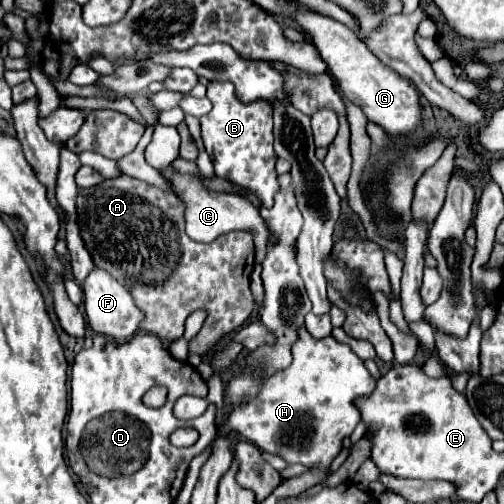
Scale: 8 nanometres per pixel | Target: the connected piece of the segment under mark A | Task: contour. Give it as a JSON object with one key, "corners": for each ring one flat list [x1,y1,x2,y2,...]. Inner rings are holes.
{"corners":[[120,175,116,179,108,179,96,187,80,189,78,193,78,225,82,239,94,259,94,263,108,273,112,273,118,281,122,281,128,289,136,307,144,313,144,321,140,329,152,335,158,335,166,341,176,341,184,335,184,321,196,309,206,309,208,319,202,325,200,333,190,341,190,351,204,355,218,341,232,331,240,329,244,321,254,311,254,297,250,291,250,273,254,269,254,239,252,233,230,231,218,237,212,243,196,243,184,233,182,223,182,201,162,191,146,181]]}

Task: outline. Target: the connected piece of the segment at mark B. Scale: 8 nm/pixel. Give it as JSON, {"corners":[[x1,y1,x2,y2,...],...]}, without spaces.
{"corners":[[212,81,208,85,208,99,212,101,212,111,200,117,202,141,206,153,212,157,212,165,218,177,226,181,236,181,252,189,260,197,262,207,272,207,274,195,280,191,278,173,276,173,276,153,274,153,274,133,272,133,272,107,268,101,240,103,234,95,232,83]]}

